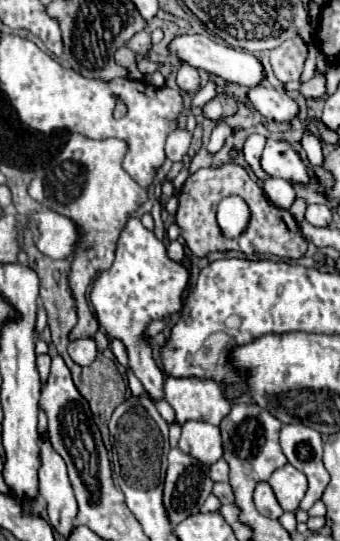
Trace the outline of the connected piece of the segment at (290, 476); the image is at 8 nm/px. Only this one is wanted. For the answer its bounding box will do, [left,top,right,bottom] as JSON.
[267,464,307,512]

